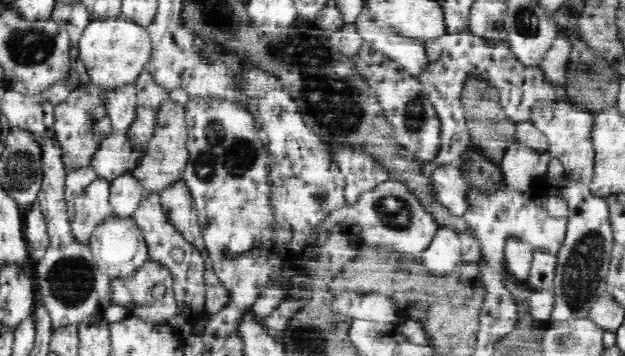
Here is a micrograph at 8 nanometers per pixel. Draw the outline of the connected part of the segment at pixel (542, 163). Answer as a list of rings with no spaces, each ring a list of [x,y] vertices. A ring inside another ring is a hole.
[[[516,141],[505,151],[499,168],[507,186],[525,192],[532,186],[535,176],[547,175],[551,158],[547,151],[540,152]]]

